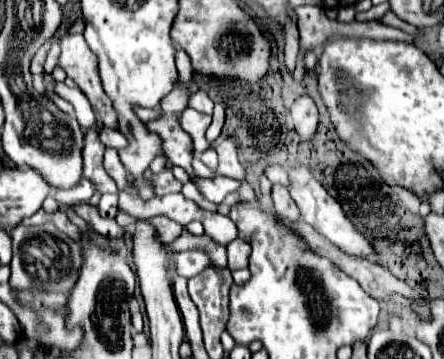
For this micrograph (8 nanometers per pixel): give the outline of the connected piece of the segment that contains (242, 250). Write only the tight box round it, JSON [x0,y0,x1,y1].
[228,238,250,270]

